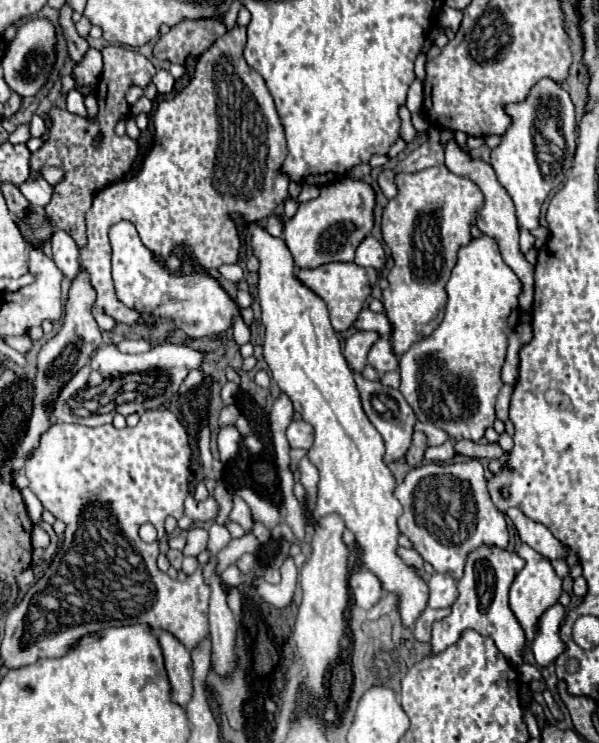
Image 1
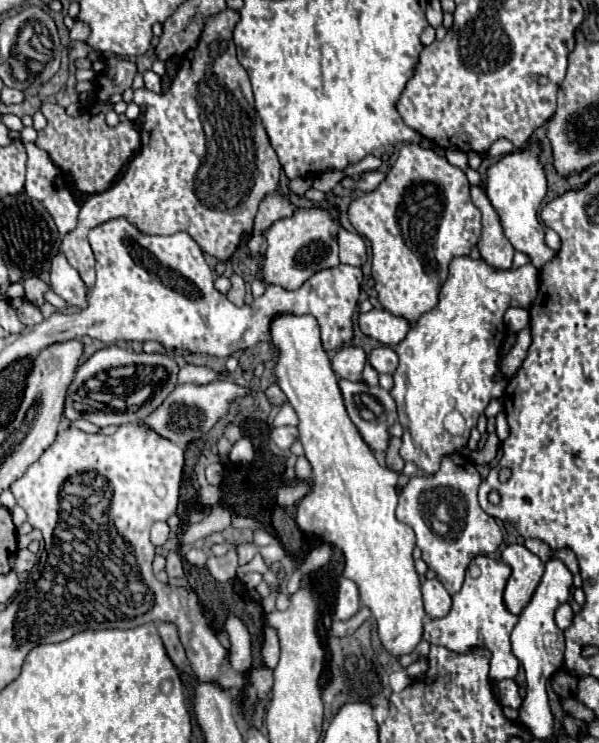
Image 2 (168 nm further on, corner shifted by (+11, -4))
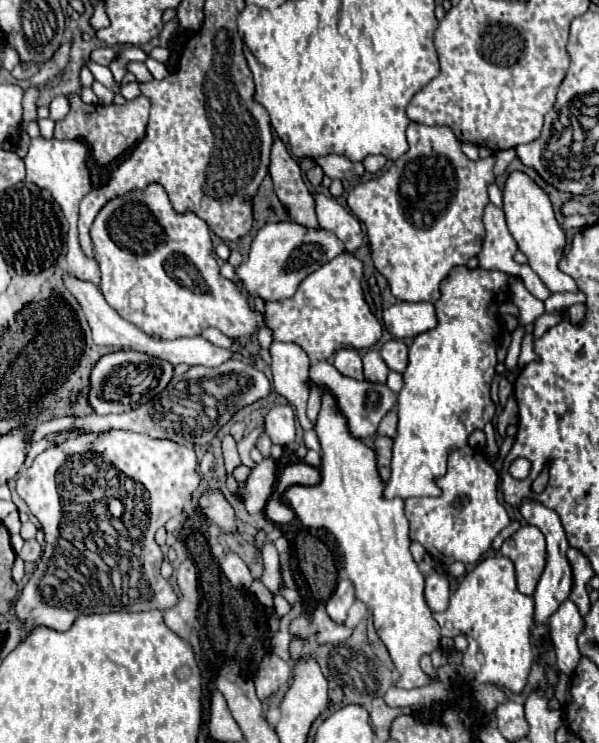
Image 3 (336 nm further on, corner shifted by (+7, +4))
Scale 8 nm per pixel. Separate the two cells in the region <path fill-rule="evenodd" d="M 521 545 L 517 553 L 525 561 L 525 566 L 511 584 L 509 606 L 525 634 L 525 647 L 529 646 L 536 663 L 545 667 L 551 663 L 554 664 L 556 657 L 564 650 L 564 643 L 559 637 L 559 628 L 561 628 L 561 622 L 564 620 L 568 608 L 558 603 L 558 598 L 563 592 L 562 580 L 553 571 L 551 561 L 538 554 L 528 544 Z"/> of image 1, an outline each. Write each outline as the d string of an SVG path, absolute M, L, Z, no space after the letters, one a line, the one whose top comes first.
M521 544L517 550L518 556L523 558L525 566L522 571L516 575L513 584L511 584L509 591L509 606L512 610L516 620L522 627L525 634L526 644L525 647L531 645L536 634L538 634L538 622L540 617L546 610L552 608L557 604L560 594L563 592L562 580L556 575L551 566L551 561L546 557L538 554L536 550L532 549L528 544Z
M561 603L554 604L546 610L538 622L538 634L532 641L531 648L536 663L545 667L555 663L556 657L564 650L564 643L559 637L559 628L565 618L568 608Z

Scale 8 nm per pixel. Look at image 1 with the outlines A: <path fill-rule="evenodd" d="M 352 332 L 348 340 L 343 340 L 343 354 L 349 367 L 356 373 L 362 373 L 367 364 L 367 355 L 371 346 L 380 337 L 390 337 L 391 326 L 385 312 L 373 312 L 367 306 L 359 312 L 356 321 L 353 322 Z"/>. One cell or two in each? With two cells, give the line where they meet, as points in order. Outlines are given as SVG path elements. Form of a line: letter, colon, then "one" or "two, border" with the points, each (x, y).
A: two, border (354, 331), (373, 330), (380, 336)

